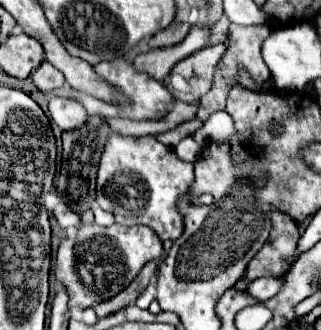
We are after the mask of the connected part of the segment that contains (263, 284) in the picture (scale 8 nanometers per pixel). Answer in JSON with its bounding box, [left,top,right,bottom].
[249,268,291,302]

